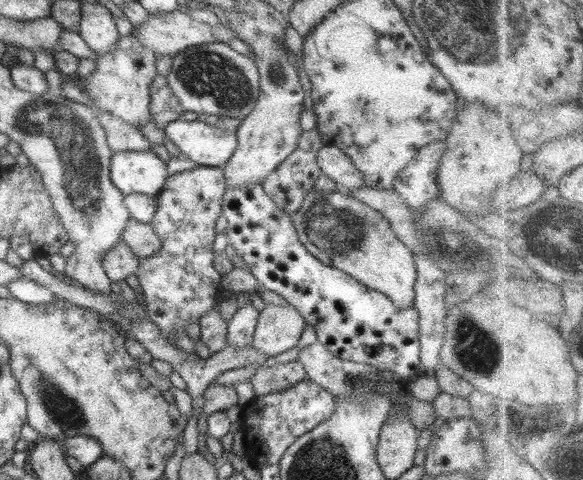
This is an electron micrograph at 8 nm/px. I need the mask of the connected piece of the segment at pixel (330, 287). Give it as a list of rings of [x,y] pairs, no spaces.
[[[262,183],[242,185],[238,189],[227,189],[221,207],[221,215],[226,217],[228,226],[224,233],[236,254],[246,262],[247,270],[265,289],[278,293],[280,297],[294,306],[310,325],[320,342],[332,355],[343,360],[368,363],[380,371],[390,371],[402,378],[419,378],[426,375],[420,363],[419,314],[414,306],[399,308],[382,293],[373,291],[362,283],[356,282],[350,275],[321,263],[311,255],[302,241],[290,215],[280,209],[266,195]]]

